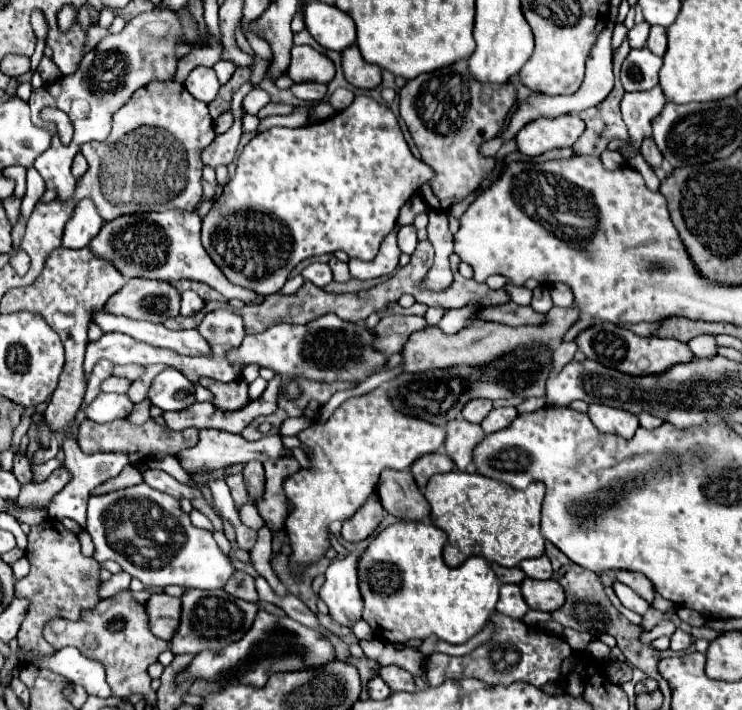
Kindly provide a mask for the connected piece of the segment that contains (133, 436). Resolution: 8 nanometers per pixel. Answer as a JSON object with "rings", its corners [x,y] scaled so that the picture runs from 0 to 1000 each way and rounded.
{"rings":[[[173,587],[164,590],[154,590],[148,596],[127,596],[121,590],[116,590],[113,596],[108,596],[105,601],[105,615],[102,624],[108,627],[108,632],[113,638],[140,638],[140,635],[159,635],[159,632],[173,632],[175,641],[175,652],[178,655],[189,655],[199,646],[202,635],[221,635],[221,638],[240,638],[251,630],[261,630],[261,624],[267,624],[267,604],[248,604],[248,607],[232,607],[226,601],[216,601],[210,599],[205,590],[199,590],[194,599],[178,599],[173,593]]]}

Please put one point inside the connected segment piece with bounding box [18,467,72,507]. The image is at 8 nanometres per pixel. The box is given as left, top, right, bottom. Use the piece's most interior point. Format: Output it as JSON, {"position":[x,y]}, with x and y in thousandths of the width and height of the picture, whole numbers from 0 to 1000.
{"position":[46,696]}

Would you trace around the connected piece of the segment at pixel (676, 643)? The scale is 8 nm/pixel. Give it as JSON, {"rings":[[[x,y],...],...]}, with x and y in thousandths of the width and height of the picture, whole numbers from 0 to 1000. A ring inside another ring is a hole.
{"rings":[[[911,886],[911,892],[906,894],[906,917],[925,917],[933,908],[933,897],[927,892],[922,892],[919,886]]]}

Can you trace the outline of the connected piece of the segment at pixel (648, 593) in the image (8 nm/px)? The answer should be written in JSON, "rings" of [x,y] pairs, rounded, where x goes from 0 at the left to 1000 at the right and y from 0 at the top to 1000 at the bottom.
{"rings":[[[830,804],[827,810],[830,810],[833,818],[838,818],[849,830],[854,830],[860,838],[865,838],[865,844],[871,844],[873,849],[881,846],[881,838],[884,838],[881,835],[881,827],[879,827],[879,821],[868,810],[852,807],[852,804]]]}

